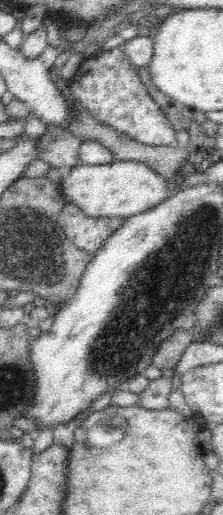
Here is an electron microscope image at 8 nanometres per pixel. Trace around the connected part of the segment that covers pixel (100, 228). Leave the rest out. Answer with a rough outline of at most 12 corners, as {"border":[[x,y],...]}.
{"border":[[68,202],[57,220],[76,248],[92,256],[124,221],[88,217]]}

